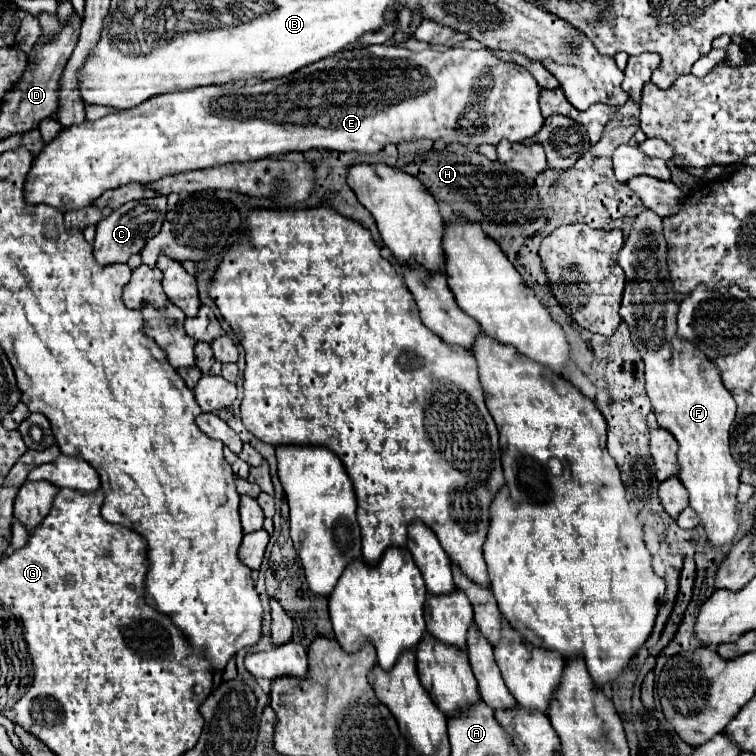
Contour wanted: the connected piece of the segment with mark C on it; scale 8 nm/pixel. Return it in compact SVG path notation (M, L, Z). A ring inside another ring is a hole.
M166 196L142 198L134 202L126 202L122 208L114 210L110 216L102 218L96 224L96 240L94 240L94 258L100 264L126 262L132 254L140 252L148 238L156 236L166 218Z

